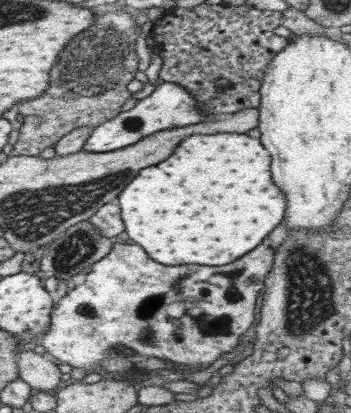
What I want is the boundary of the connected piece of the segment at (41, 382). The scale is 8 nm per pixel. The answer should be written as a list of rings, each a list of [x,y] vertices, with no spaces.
[[[31,348],[22,349],[17,354],[17,378],[36,391],[56,389],[61,373],[53,359],[40,355]]]

